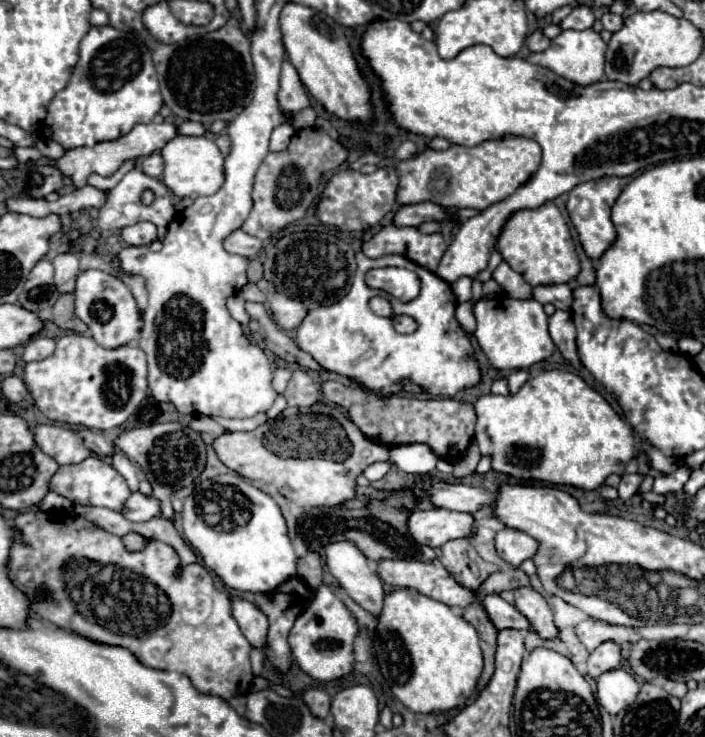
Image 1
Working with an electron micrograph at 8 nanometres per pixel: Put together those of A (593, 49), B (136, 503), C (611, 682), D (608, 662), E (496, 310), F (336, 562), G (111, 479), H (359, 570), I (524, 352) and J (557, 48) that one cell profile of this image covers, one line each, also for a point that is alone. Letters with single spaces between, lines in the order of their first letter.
A J
B
C
D
E I
F H
G

